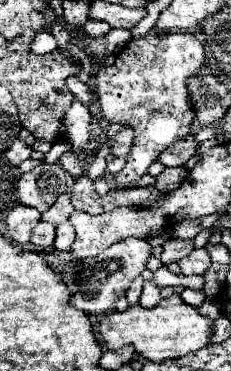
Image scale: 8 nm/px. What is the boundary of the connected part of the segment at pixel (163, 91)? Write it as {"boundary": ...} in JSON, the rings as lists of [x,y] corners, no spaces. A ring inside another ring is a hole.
{"boundary":[[[151,28],[143,38],[131,38],[119,52],[113,66],[101,66],[95,76],[101,114],[109,122],[123,122],[133,128],[135,140],[127,164],[115,174],[117,186],[137,182],[159,152],[189,134],[195,114],[187,104],[187,78],[205,64],[205,48],[189,32],[157,32]]]}

